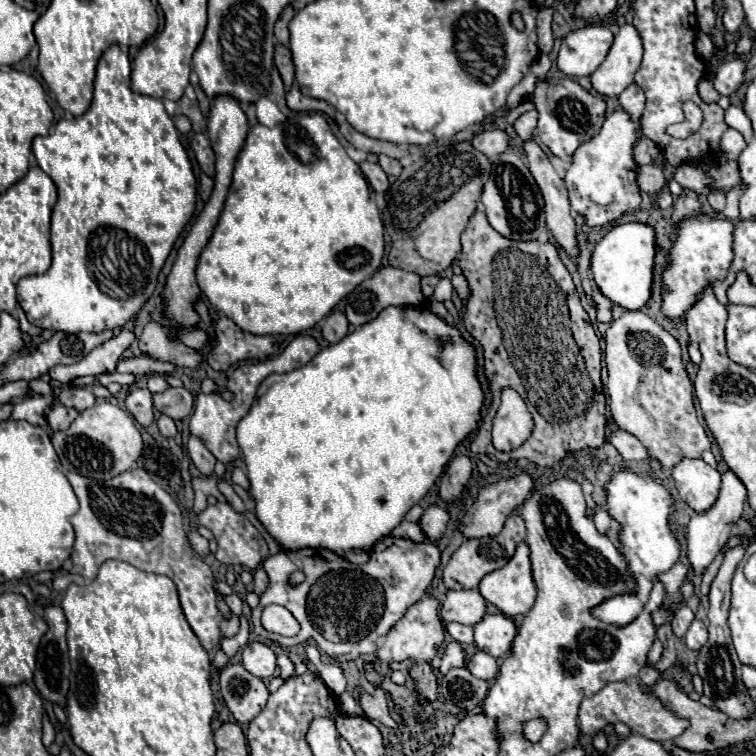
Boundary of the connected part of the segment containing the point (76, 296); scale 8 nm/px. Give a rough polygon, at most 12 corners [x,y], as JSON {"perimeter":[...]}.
{"perimeter":[[118,45],[90,109],[34,139],[58,187],[50,331],[124,327],[196,209],[160,99]]}

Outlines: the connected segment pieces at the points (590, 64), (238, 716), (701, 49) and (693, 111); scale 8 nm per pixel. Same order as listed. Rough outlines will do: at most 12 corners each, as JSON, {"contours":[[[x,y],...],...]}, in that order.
{"contours":[[[604,23],[576,29],[560,45],[558,69],[588,77],[614,33]],[[242,663],[220,671],[220,691],[238,723],[250,723],[268,689]],[[704,33],[696,37],[696,53],[704,61],[712,57],[712,39]],[[686,107],[686,119],[666,129],[670,137],[684,139],[700,129],[702,111]]]}

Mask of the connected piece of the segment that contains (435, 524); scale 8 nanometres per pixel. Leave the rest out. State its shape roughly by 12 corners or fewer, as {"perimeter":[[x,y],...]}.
{"perimeter":[[428,507],[418,521],[430,541],[446,531],[448,513]]}

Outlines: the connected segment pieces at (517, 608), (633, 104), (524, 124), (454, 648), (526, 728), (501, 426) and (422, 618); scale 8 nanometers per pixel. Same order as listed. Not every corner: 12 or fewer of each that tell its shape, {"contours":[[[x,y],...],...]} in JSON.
{"contours":[[[518,543],[480,593],[508,617],[526,615],[538,591],[530,547]],[[636,83],[628,85],[618,103],[632,119],[644,111],[644,91]],[[538,111],[524,113],[514,129],[524,141],[534,135]],[[450,643],[442,655],[440,673],[462,665],[462,647]],[[542,717],[522,725],[524,737],[530,743],[546,733],[548,723]],[[504,389],[494,417],[494,447],[526,443],[534,419],[516,391]],[[422,597],[380,641],[380,661],[432,661],[446,639],[440,601]]]}

